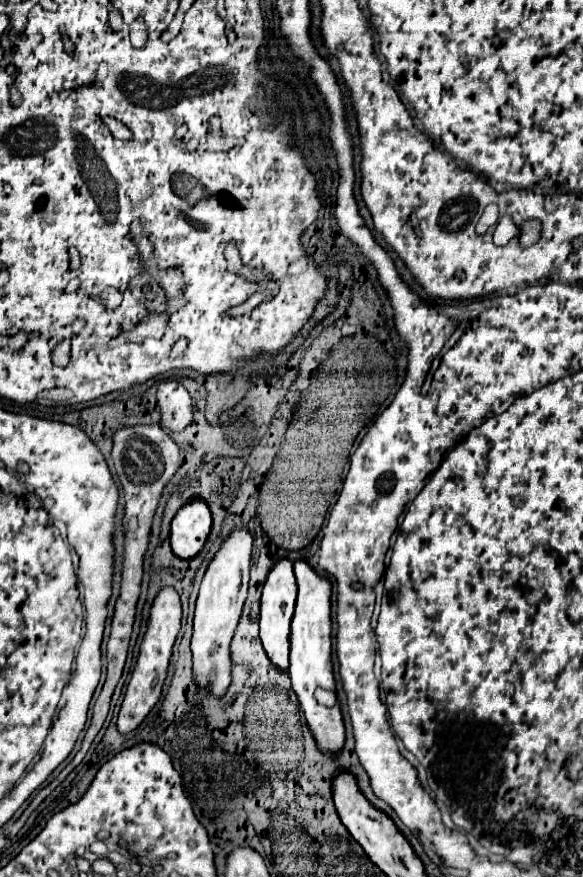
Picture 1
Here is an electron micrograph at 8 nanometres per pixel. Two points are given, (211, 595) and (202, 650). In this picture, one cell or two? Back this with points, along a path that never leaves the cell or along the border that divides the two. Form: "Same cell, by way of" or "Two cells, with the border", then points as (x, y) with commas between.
Same cell, by way of (211, 623)

